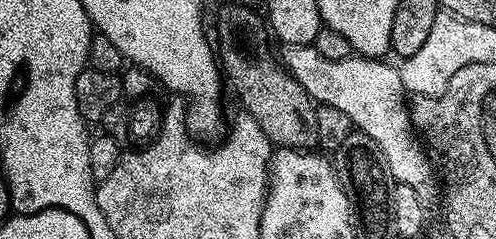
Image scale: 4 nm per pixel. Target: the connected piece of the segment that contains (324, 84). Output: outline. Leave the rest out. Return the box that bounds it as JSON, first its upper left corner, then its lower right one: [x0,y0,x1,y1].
[280,45,440,213]

